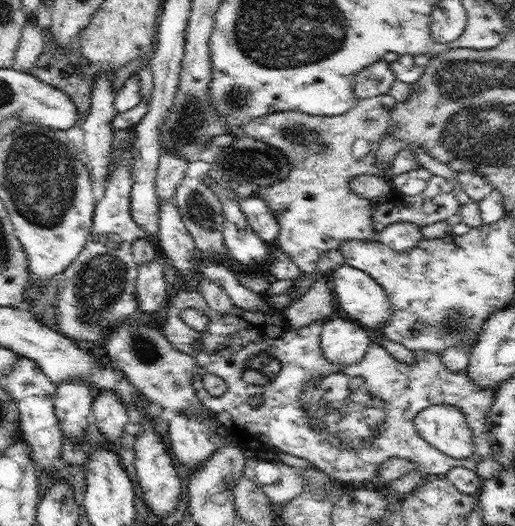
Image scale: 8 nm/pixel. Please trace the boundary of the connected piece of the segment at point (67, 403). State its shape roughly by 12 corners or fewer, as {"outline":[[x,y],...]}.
{"outline":[[85,380],[56,388],[64,438],[81,438],[94,397]]}

